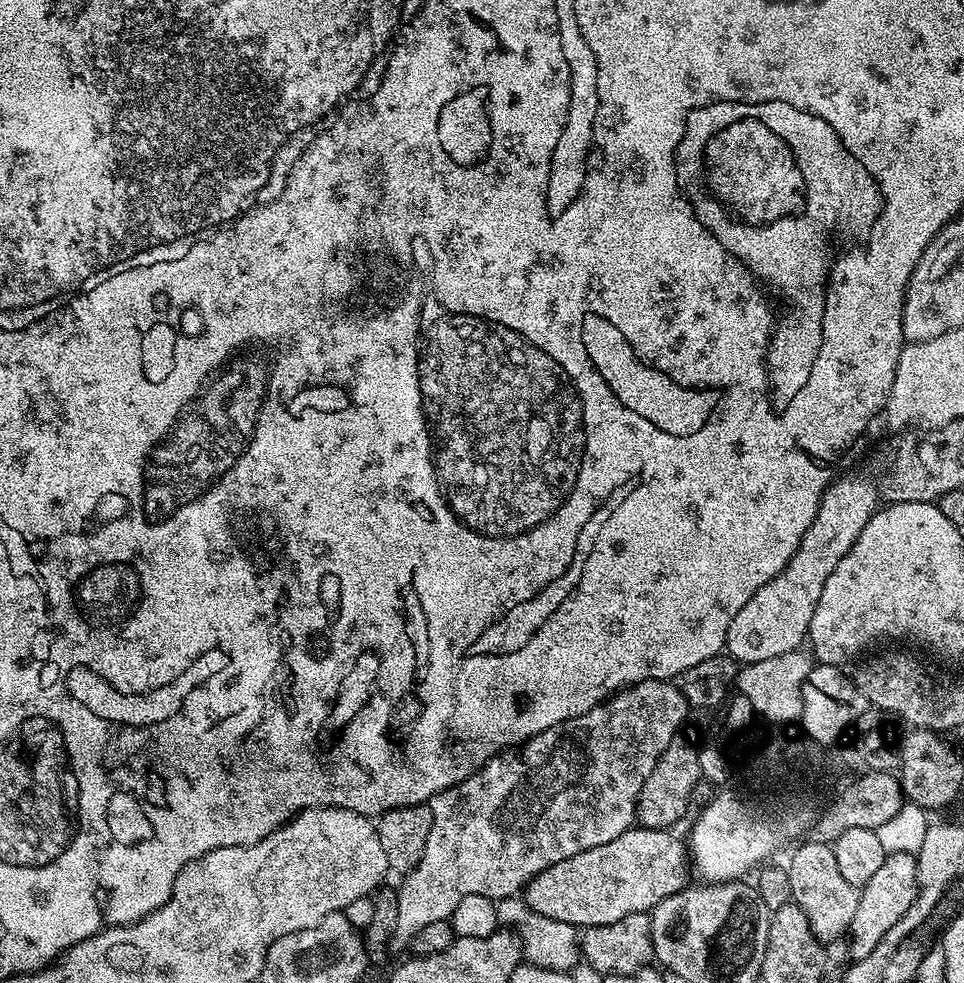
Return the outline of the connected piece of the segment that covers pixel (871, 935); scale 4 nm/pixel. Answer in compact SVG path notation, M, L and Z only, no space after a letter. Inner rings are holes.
M889 852L884 857L882 867L874 873L874 878L859 889L858 910L846 933L848 952L853 961L865 962L876 952L876 947L889 935L893 935L896 923L910 910L918 889L916 886L916 856L910 852Z

